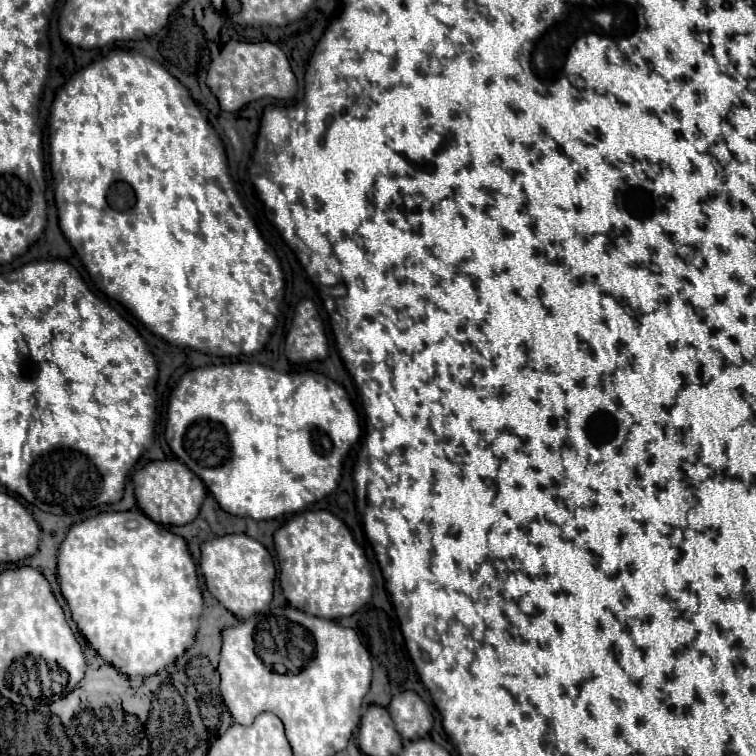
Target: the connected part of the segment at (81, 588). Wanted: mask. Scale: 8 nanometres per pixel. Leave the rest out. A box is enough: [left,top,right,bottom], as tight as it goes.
[58,509,204,675]

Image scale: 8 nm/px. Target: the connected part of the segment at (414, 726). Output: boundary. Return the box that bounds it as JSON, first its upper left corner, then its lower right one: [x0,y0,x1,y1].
[388,691,432,739]

